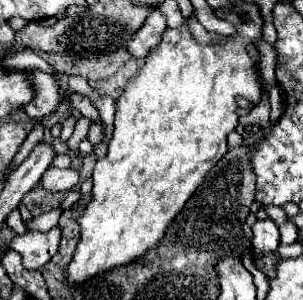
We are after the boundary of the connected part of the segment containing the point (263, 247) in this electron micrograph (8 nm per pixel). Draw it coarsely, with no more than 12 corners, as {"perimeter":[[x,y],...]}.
{"perimeter":[[256,221],[254,251],[268,253],[280,245],[276,221]]}

